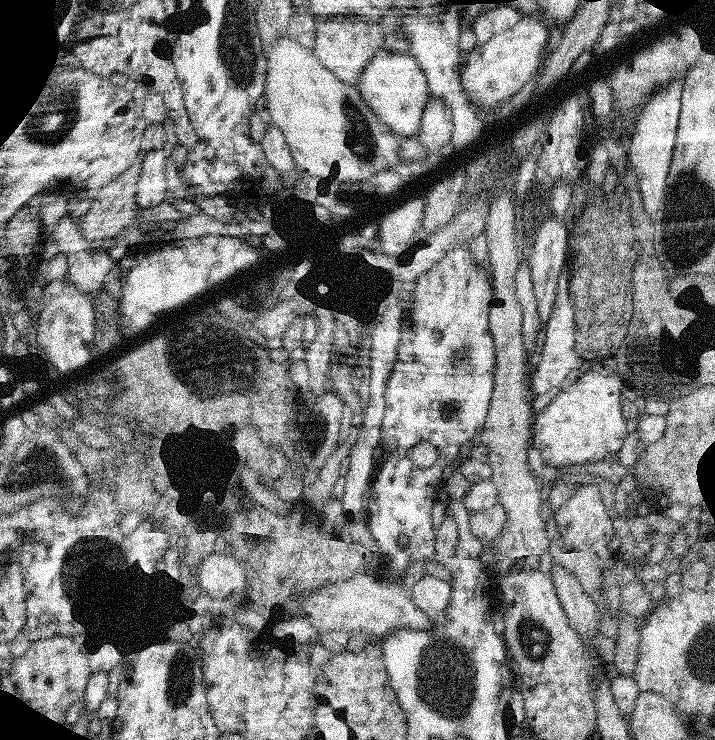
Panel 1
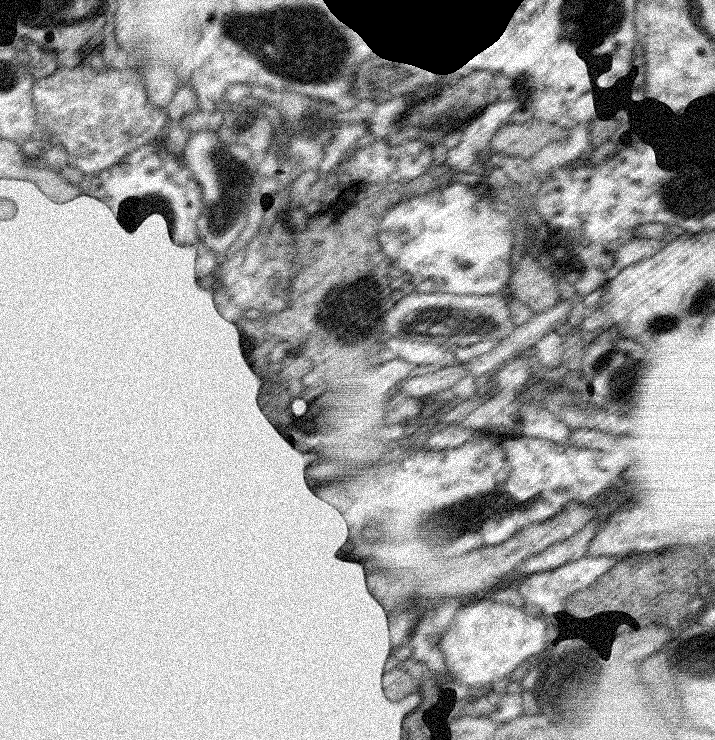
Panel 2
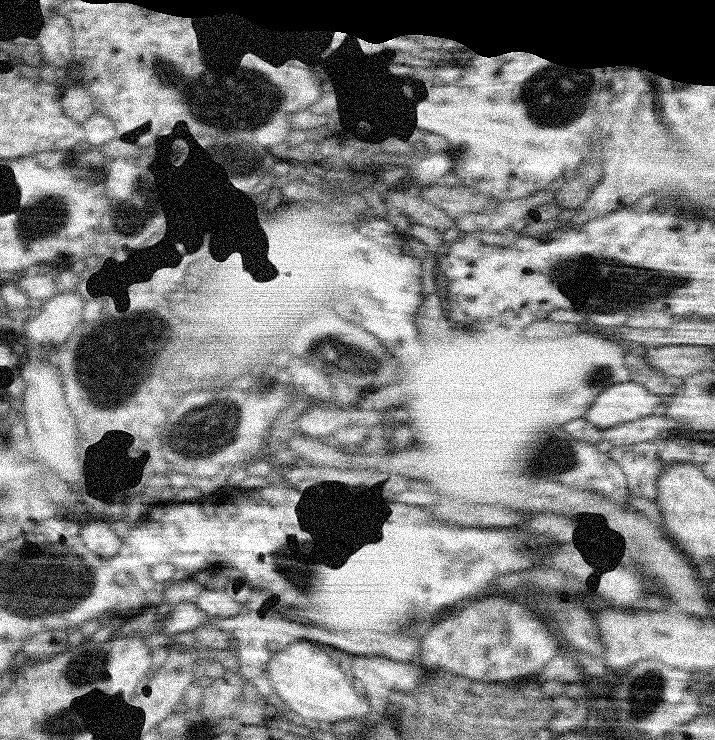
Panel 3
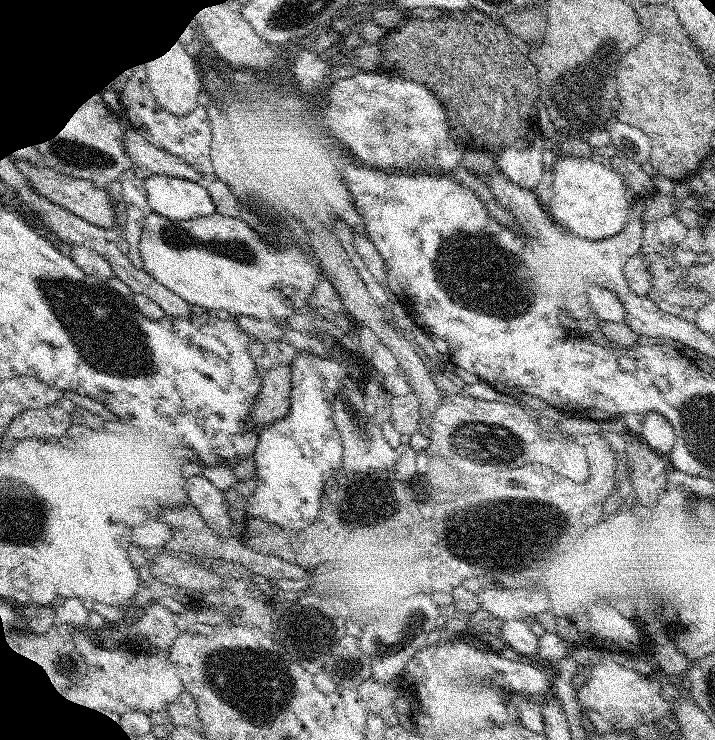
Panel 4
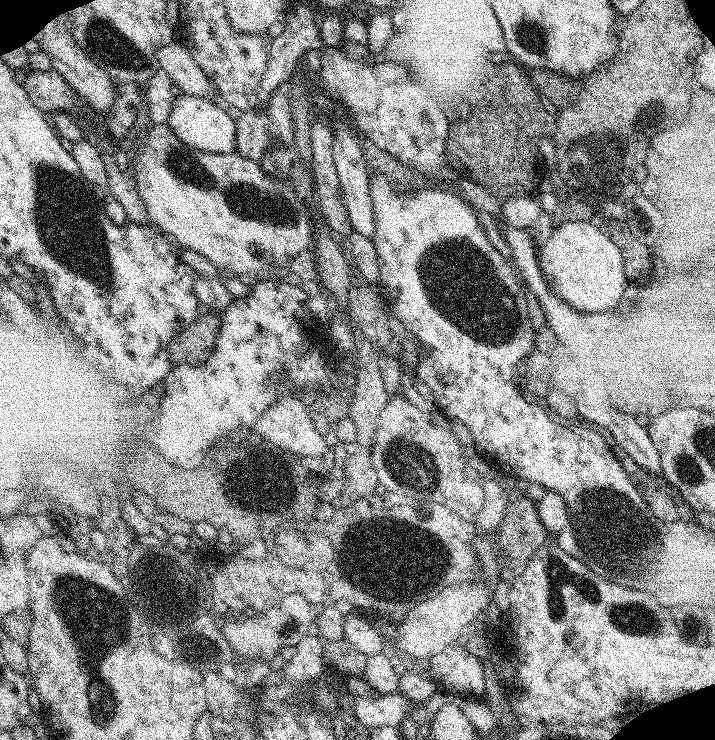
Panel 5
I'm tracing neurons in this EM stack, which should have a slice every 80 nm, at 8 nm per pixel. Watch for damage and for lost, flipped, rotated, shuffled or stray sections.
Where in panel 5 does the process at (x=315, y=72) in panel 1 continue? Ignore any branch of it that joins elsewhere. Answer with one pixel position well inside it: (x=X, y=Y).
(x=224, y=206)

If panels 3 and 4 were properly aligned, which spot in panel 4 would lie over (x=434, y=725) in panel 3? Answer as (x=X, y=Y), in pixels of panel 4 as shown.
(x=505, y=91)

